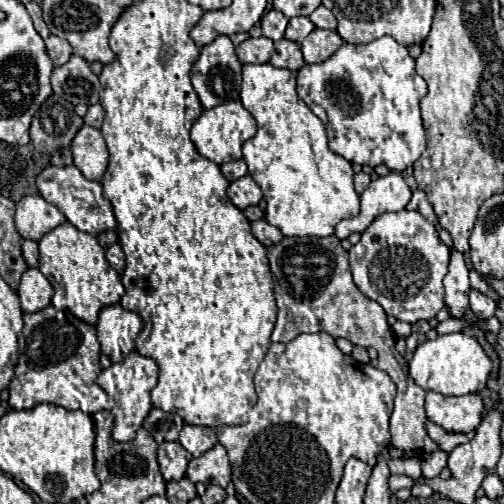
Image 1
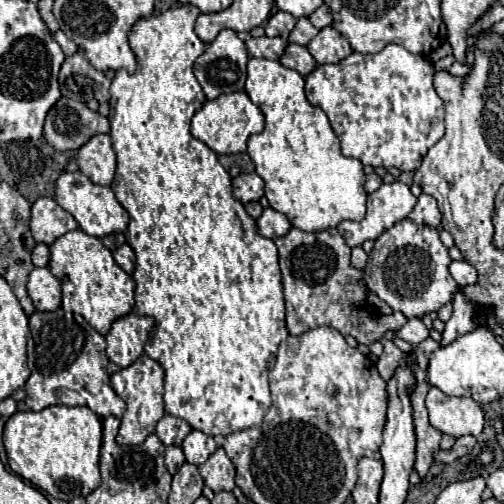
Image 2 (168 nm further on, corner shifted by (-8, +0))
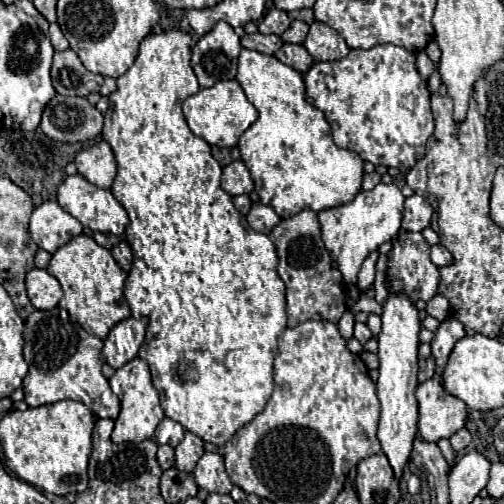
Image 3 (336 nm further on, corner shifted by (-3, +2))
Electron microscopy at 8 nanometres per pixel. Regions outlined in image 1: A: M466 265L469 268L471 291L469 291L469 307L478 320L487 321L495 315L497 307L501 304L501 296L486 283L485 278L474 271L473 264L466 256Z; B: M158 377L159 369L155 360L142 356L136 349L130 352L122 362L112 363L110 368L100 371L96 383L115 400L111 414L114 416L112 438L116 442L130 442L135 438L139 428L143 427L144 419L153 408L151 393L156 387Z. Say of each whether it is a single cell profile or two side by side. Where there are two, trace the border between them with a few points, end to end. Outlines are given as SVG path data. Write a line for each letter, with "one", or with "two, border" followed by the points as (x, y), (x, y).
A: two, border (471, 289), (476, 289), (486, 294), (497, 306)
B: one

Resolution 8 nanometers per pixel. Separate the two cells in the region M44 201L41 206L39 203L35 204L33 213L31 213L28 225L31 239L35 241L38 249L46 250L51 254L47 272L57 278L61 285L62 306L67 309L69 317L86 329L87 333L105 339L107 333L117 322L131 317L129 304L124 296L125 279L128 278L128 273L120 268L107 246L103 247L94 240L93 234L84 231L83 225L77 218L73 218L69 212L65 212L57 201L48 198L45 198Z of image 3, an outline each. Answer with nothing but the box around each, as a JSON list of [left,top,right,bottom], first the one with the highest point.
[[29,198,84,255],[47,232,131,339]]

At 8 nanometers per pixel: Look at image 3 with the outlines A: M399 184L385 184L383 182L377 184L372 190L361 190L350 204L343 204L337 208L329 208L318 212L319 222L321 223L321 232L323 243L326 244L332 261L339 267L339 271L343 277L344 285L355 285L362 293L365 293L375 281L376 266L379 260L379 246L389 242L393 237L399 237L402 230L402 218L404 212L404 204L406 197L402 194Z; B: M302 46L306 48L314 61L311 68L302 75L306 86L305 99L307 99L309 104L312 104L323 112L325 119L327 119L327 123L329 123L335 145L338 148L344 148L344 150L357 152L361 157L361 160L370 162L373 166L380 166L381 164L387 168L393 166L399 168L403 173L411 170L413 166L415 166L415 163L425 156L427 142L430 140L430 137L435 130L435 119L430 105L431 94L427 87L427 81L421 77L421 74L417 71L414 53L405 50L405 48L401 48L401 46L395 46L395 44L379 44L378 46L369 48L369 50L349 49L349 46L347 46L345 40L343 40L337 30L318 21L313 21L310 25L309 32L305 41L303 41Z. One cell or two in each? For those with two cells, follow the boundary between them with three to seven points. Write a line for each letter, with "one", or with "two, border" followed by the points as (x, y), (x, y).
A: two, border (376, 251), (373, 250), (363, 260), (357, 274), (356, 283)
B: two, border (350, 49), (339, 59), (314, 61)

